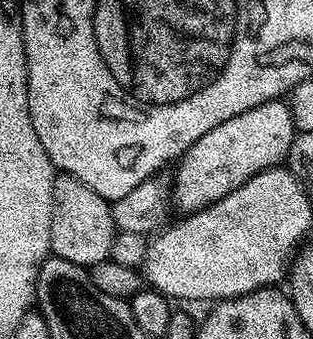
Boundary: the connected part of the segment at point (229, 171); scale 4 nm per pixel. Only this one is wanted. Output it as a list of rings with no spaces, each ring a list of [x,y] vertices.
[[[282,99],[266,100],[261,106],[253,106],[253,110],[237,114],[237,118],[213,126],[177,161],[175,204],[180,213],[200,212],[266,168],[282,165],[296,135],[290,107]]]

